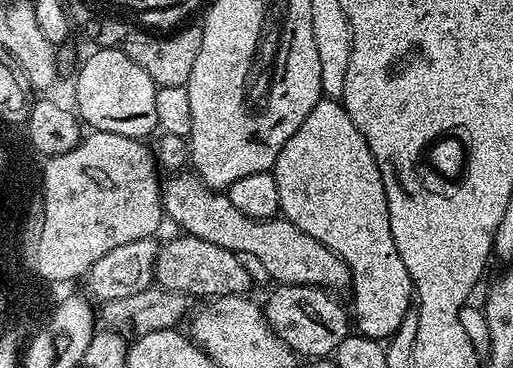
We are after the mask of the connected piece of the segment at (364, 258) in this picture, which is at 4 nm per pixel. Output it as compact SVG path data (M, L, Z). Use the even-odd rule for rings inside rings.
M320 99L313 111L309 111L309 115L305 115L305 123L301 123L301 127L297 127L297 131L293 131L293 135L289 139L289 143L285 143L285 147L281 147L281 155L277 155L275 160L274 175L277 179L277 195L279 196L279 211L286 220L292 221L297 227L301 227L301 231L305 231L305 235L313 235L313 239L317 239L321 243L325 243L325 247L329 247L329 251L333 251L338 255L351 272L350 292L355 292L355 309L353 305L353 321L359 324L358 332L365 337L371 337L380 343L386 342L397 331L401 323L408 316L407 308L413 305L413 290L411 288L411 280L409 279L409 271L405 271L405 263L401 263L401 255L397 255L397 243L393 243L393 235L389 227L389 207L387 206L387 185L381 179L381 171L377 167L377 163L373 159L373 155L369 151L369 147L365 143L365 139L361 135L361 131L357 131L357 127L353 127L353 119L349 119L349 115L344 111L342 104L335 99Z

